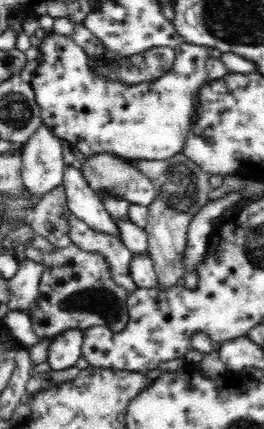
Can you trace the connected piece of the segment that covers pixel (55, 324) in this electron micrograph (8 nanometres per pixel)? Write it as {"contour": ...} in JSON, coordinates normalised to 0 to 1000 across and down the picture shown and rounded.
{"contour":[[[136,550],[114,571],[152,583],[167,604],[152,692],[110,744],[140,783],[197,790],[254,767],[295,765],[318,772],[348,760],[402,760],[451,774],[477,762],[489,746],[481,697],[492,681],[417,648],[417,625],[386,592],[311,585],[273,566],[246,580],[216,580],[152,550]]]}

